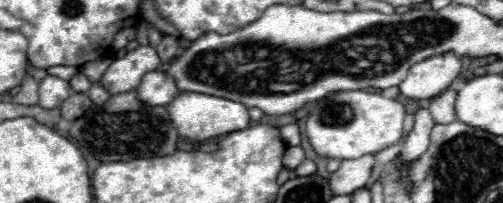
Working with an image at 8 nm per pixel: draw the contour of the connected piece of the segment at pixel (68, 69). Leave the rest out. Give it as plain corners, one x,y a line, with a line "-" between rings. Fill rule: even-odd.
53,66
47,72
68,81
79,72
79,69
73,66

